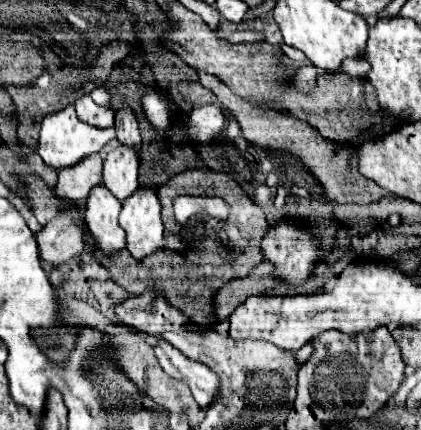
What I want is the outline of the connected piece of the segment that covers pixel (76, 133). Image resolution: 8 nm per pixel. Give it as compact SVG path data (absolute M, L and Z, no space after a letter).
M70 105L62 111L44 115L42 127L40 127L40 139L38 139L38 153L40 153L40 157L44 159L46 165L50 165L54 169L64 169L64 167L78 163L84 155L90 155L94 151L102 151L104 145L112 137L114 137L112 129L98 129L98 127L92 127L92 125L80 121L76 117L74 107Z

